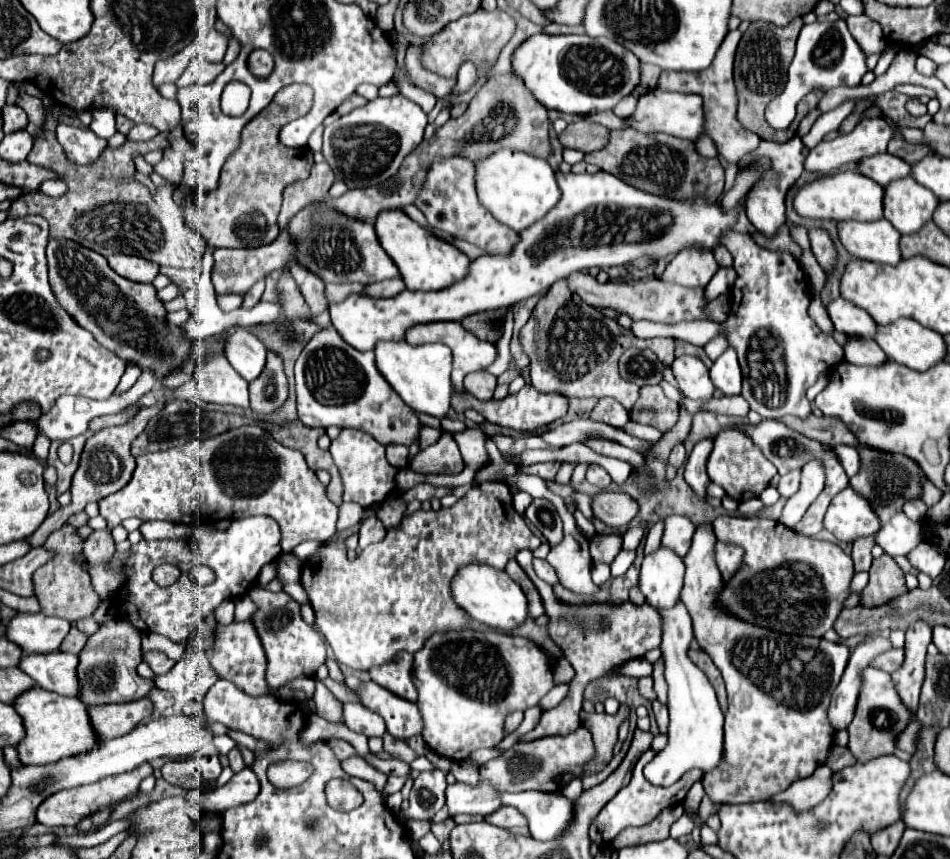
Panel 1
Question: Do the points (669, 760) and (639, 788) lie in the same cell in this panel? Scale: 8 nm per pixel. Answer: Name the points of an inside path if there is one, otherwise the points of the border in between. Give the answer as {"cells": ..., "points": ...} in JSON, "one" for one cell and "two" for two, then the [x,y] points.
{"cells":"two","points":[[657,752],[657,755],[648,764],[645,764],[643,778],[657,786],[669,787],[672,785]]}

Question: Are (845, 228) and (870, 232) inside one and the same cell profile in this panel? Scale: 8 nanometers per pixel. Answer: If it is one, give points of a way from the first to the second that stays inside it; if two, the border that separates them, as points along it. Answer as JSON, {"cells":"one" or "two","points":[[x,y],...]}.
{"cells":"one","points":[[856,236]]}

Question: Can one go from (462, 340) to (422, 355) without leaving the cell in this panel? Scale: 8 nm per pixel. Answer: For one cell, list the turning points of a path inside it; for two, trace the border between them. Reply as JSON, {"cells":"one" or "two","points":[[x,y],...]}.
{"cells":"two","points":[[406,340],[410,345],[413,346],[425,345],[430,343],[443,343],[451,349],[453,355],[451,384],[453,385],[454,391]]}

